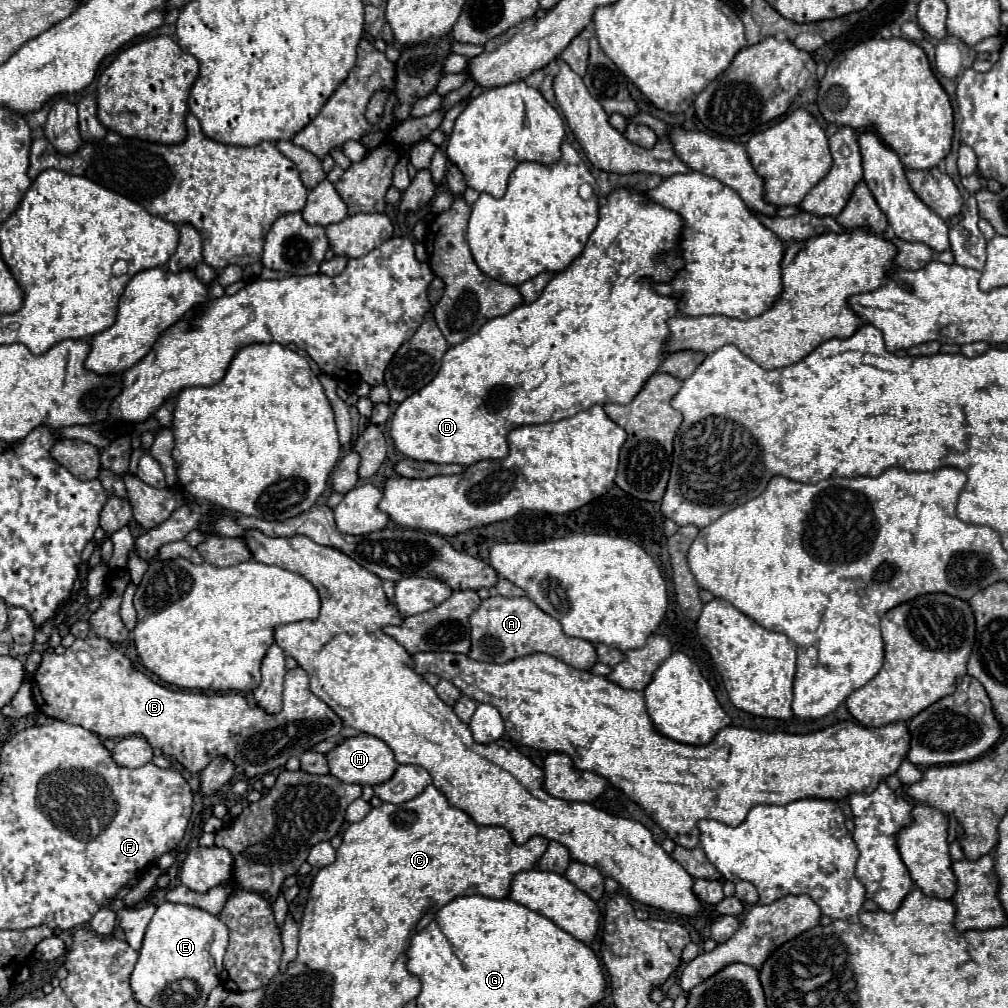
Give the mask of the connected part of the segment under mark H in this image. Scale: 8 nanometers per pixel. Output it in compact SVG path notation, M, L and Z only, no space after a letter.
M358 734L358 736L350 736L342 740L336 748L332 748L326 754L326 760L328 760L328 768L332 776L336 776L342 782L360 784L360 786L376 786L380 782L386 782L398 766L392 750L380 738L374 738L368 734Z

